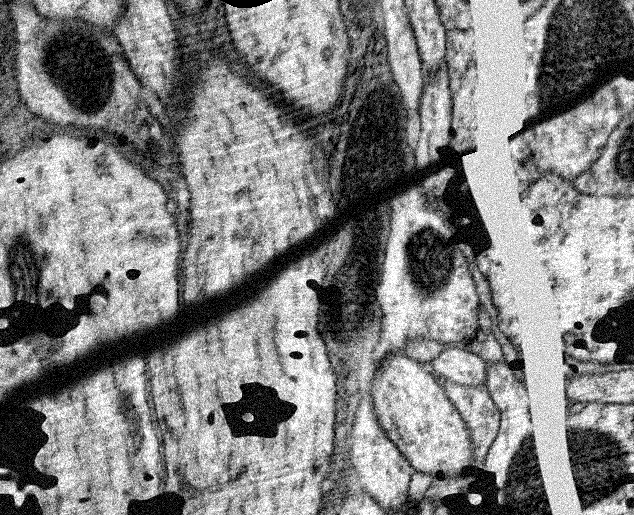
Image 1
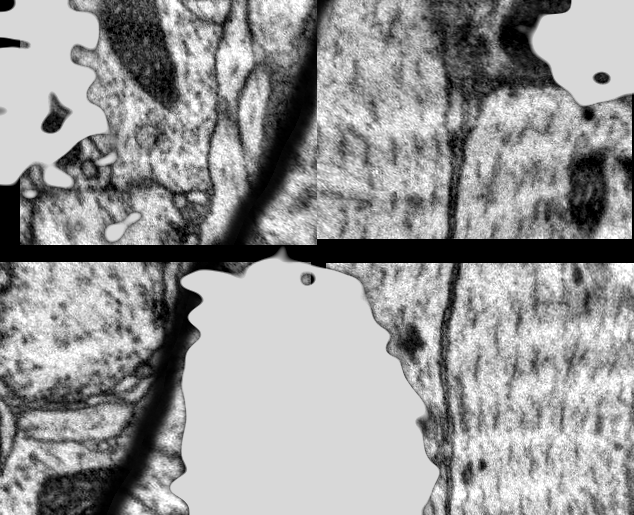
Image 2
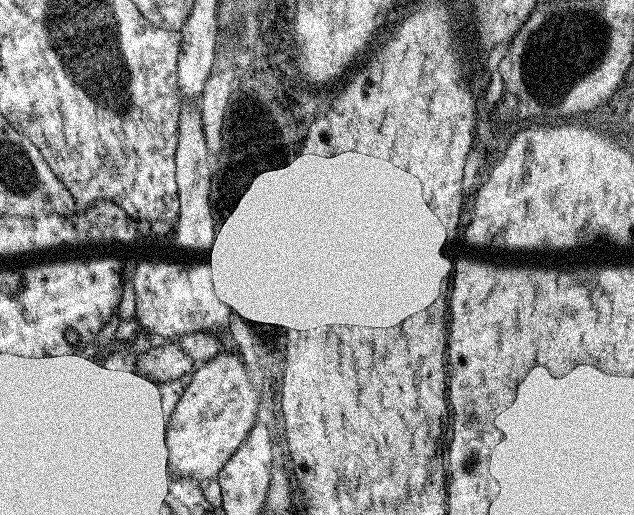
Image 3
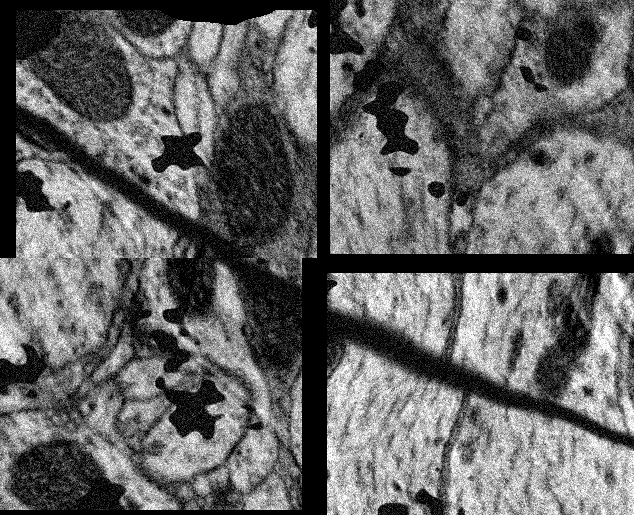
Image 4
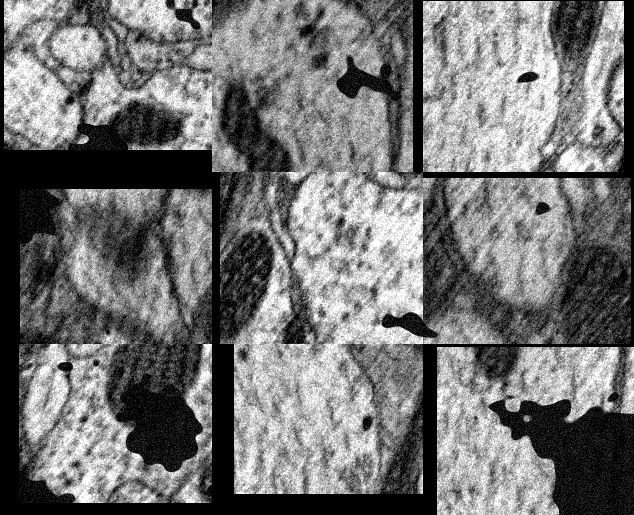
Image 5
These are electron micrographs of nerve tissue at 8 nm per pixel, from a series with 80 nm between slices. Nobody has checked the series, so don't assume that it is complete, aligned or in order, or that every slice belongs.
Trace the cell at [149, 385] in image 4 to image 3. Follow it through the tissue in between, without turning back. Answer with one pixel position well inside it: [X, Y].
[164, 361]

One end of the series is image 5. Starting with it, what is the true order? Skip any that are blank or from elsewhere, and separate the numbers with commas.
5, 4, 1, 3, 2

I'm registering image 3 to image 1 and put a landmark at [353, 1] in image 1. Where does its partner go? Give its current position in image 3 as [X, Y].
[277, 4]

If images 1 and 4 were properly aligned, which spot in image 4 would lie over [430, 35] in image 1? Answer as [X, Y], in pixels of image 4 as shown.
[196, 62]

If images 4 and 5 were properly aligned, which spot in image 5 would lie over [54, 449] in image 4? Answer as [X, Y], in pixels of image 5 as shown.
[149, 101]

